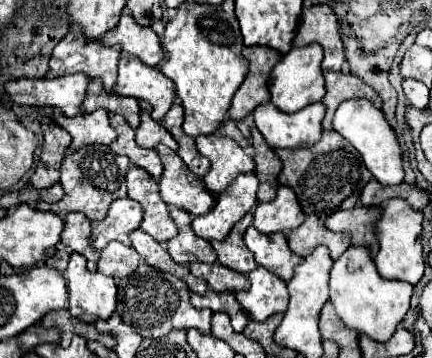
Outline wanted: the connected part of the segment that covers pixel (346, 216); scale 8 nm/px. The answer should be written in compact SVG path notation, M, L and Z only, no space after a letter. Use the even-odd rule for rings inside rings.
M358 206L352 210L338 210L326 220L326 228L332 232L348 232L352 246L362 246L376 256L378 242L372 232L372 224L380 218L380 208Z

